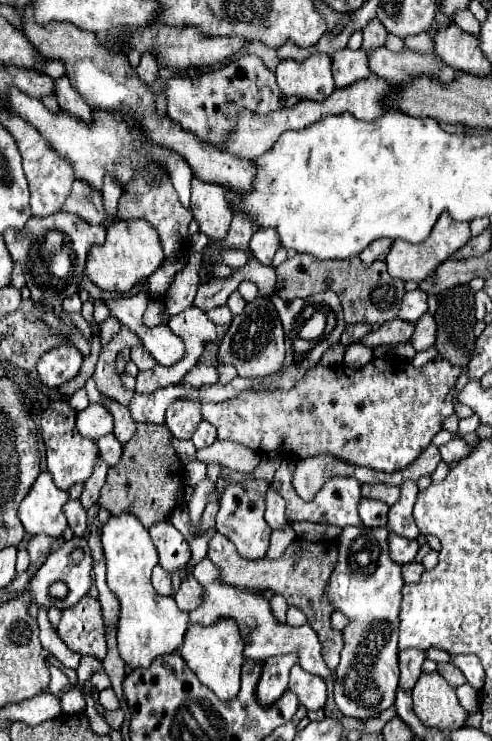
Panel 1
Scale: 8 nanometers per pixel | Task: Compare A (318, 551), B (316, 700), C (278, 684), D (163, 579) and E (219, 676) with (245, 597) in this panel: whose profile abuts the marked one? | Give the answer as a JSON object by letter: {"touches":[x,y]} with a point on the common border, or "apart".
{"A":{"touches":[223,582]},"B":{"touches":[310,672]},"C":{"touches":[283,654]},"D":"apart","E":{"touches":[233,621]}}

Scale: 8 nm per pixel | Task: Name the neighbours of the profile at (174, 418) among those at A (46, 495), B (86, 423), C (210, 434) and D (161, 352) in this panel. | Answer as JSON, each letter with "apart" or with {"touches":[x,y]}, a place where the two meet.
{"A":"apart","B":"apart","C":{"touches":[196,429]},"D":"apart"}

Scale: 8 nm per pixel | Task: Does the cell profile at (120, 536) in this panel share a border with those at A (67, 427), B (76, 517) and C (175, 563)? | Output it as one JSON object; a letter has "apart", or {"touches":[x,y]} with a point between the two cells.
{"A":"apart","B":"apart","C":{"touches":[154,545]}}

